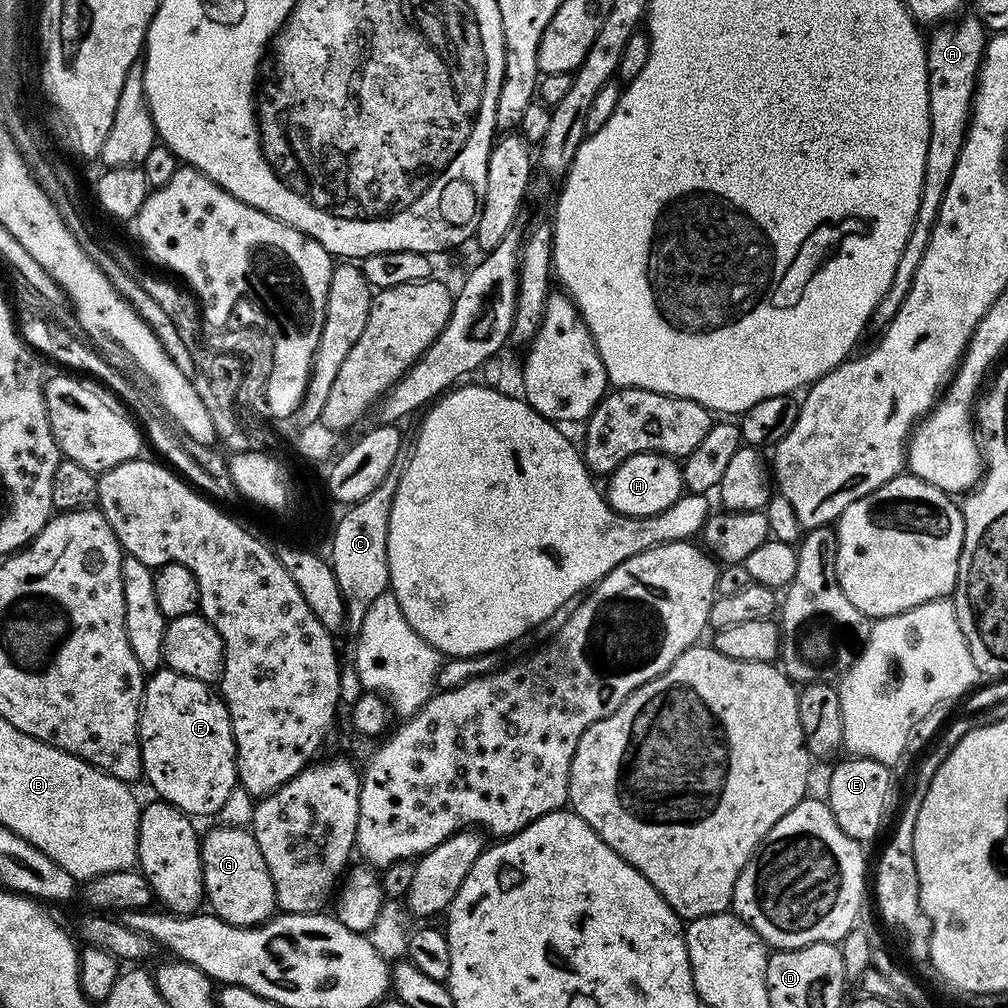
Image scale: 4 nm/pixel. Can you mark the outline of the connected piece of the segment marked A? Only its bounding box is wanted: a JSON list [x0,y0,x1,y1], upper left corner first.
[872,14,986,326]

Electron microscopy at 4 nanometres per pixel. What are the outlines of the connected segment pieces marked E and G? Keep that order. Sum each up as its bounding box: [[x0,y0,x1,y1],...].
[[826,756,893,842],[200,826,277,928]]

